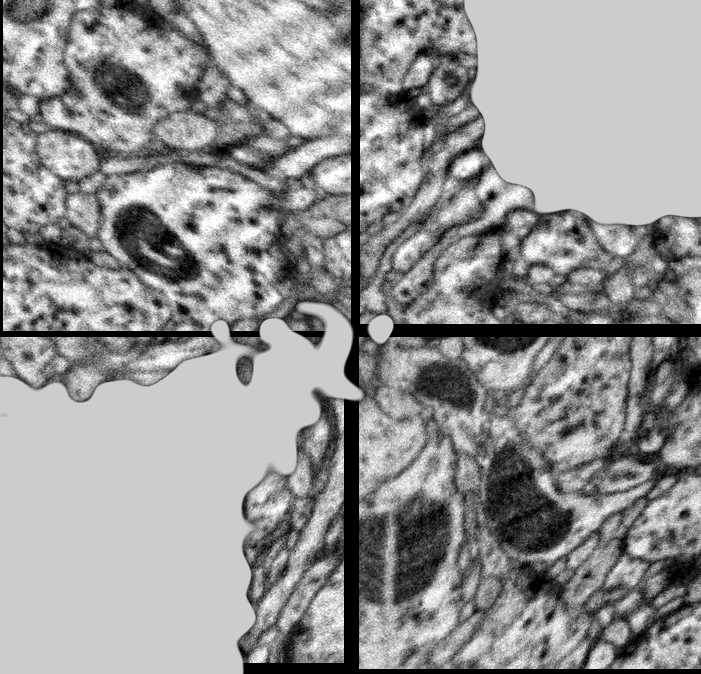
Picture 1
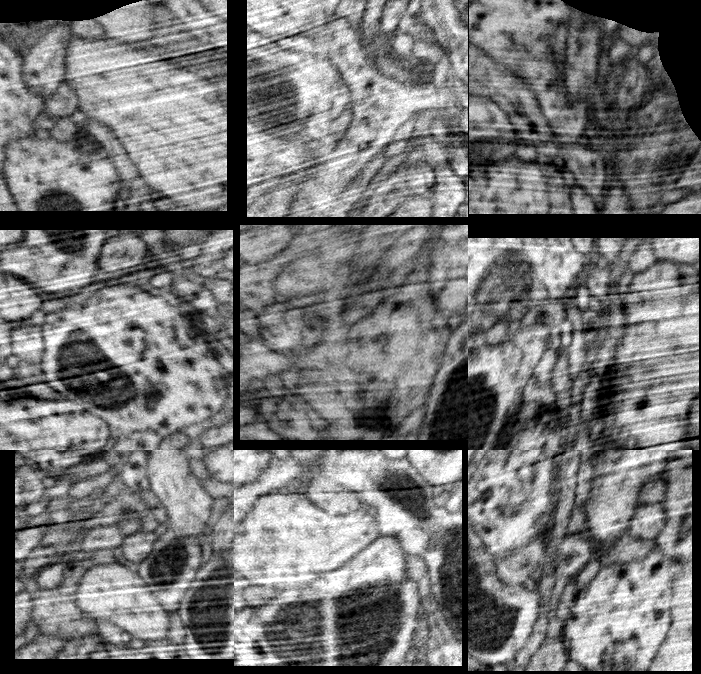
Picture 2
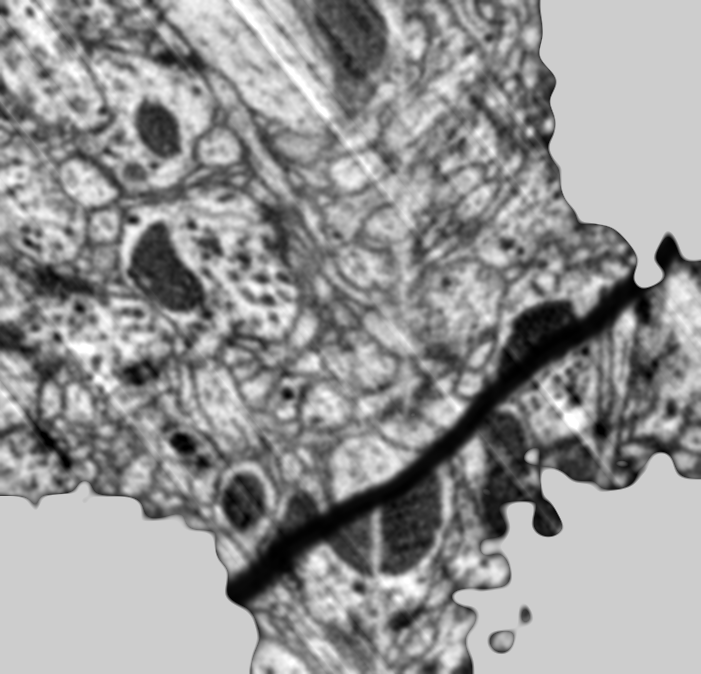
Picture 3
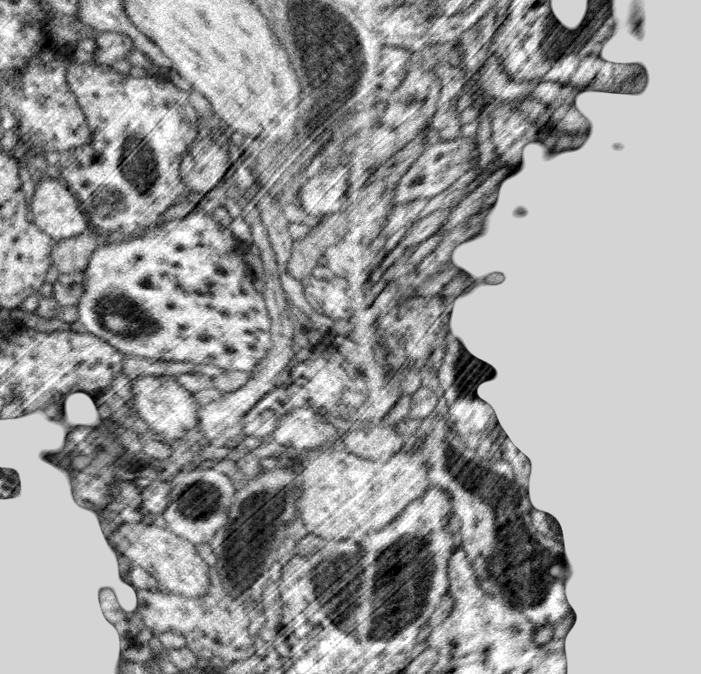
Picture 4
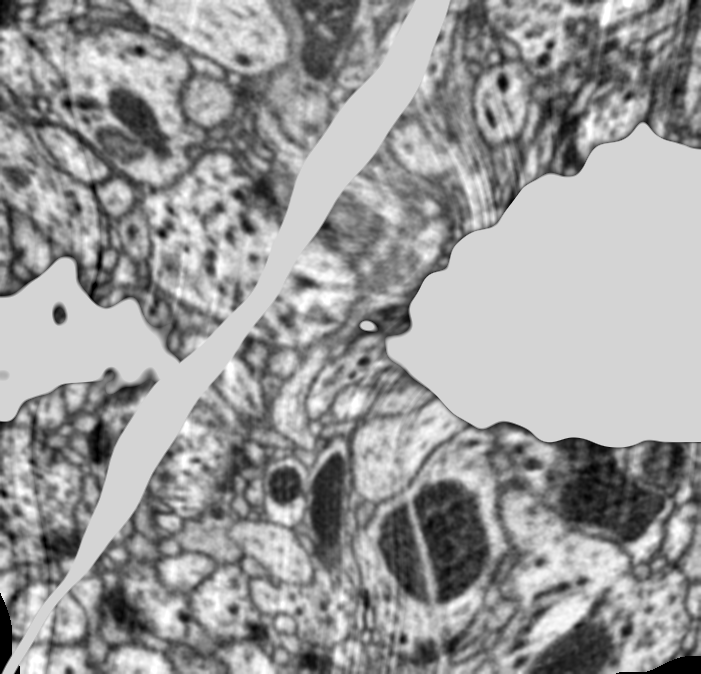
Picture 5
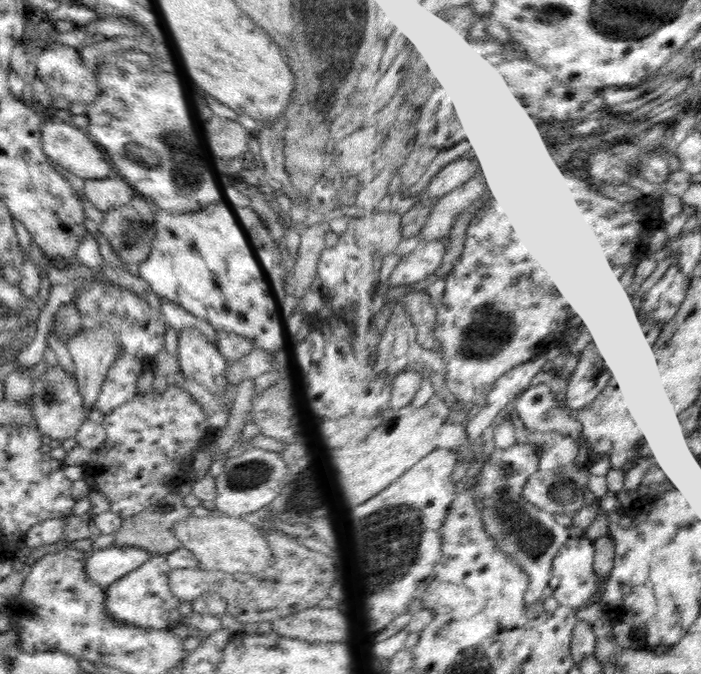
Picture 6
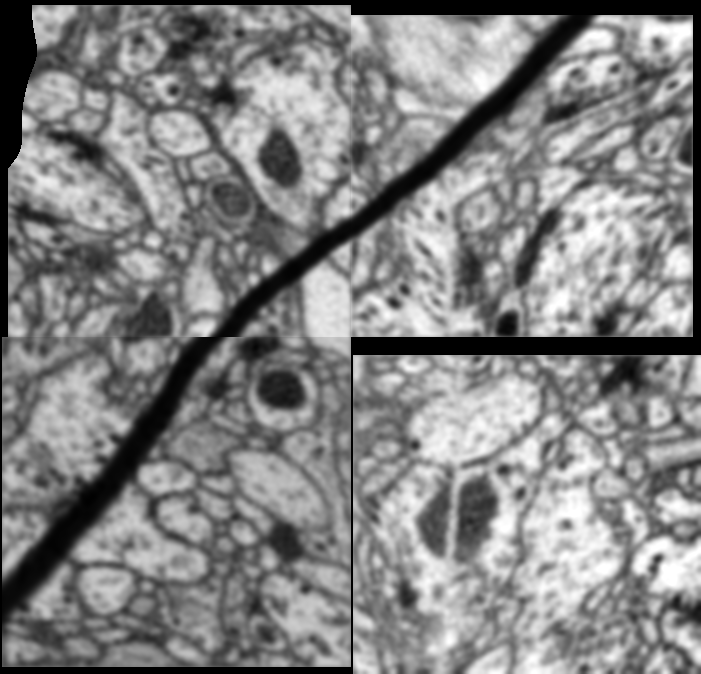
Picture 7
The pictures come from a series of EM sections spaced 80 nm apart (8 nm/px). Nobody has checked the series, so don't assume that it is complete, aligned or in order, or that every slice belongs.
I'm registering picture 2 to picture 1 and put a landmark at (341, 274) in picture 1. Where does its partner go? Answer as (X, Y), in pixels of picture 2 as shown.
(285, 353)

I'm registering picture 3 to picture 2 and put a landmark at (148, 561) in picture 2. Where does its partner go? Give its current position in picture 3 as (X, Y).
(216, 504)

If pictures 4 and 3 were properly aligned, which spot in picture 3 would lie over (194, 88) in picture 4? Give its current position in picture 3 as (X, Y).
(216, 75)

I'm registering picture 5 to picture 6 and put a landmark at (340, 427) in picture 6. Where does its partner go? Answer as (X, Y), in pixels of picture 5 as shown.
(400, 396)

